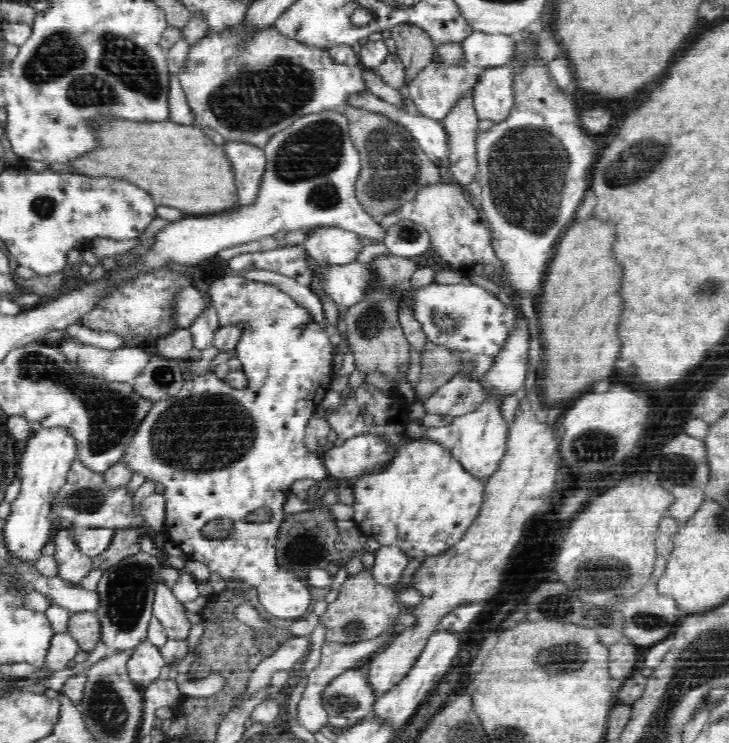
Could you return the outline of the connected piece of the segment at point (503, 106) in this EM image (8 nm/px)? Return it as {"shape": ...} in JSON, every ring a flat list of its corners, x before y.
{"shape":[[510,64,491,67,480,75,473,88,473,104,479,119,502,122,514,106,513,78]]}

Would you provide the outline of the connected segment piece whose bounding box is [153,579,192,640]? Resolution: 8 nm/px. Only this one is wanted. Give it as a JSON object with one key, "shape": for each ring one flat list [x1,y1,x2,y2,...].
{"shape":[[158,580,153,600,153,616,164,627,170,640,186,640,192,623,188,621,183,604,174,596,164,580]]}

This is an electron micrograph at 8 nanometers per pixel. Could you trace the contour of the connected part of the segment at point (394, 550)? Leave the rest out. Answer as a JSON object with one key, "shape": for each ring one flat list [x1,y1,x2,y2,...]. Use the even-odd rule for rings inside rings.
{"shape":[[381,545,374,554,376,560,369,569,370,574,378,583,394,586,399,582,410,558,398,546]]}

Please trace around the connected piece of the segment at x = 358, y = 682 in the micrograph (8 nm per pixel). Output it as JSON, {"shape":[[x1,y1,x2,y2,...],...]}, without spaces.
{"shape":[[348,669,330,682,322,694,322,707,326,709,328,716,344,716,350,726,366,719,373,712,373,704,376,702,376,692,369,683,366,670]]}

